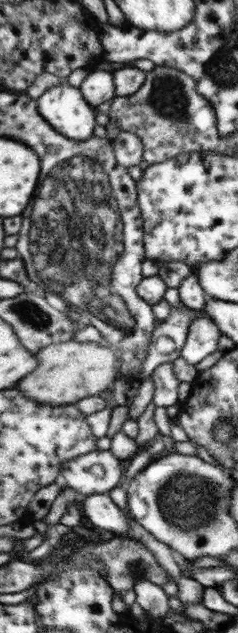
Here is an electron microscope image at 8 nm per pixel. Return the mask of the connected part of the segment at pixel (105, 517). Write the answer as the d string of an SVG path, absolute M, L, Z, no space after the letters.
M109 492L79 496L84 518L93 526L105 530L111 536L127 537L128 519L125 513L113 503Z

